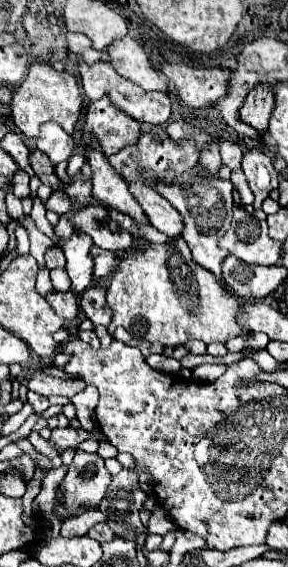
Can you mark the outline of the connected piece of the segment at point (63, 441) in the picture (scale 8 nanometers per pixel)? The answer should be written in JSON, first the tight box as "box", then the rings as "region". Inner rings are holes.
{"box":[50,427,104,449],"region":[[[72,427],[52,429],[52,439],[50,439],[50,441],[54,443],[56,449],[68,449],[68,447],[76,449],[82,441],[92,439],[92,437],[96,437],[98,441],[104,441],[100,429],[96,429],[96,431],[84,431],[82,427],[80,427],[80,429],[72,429]]]}

